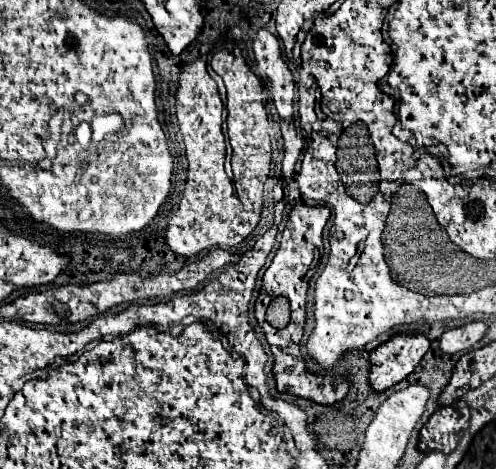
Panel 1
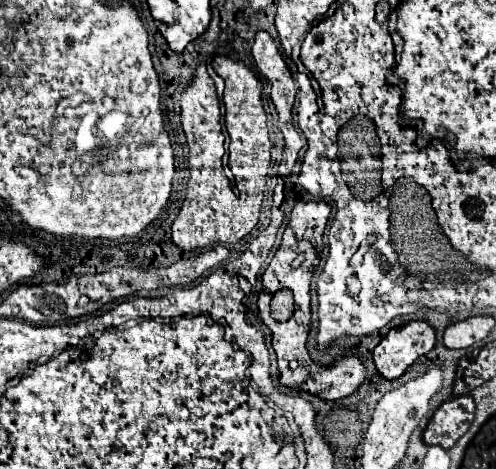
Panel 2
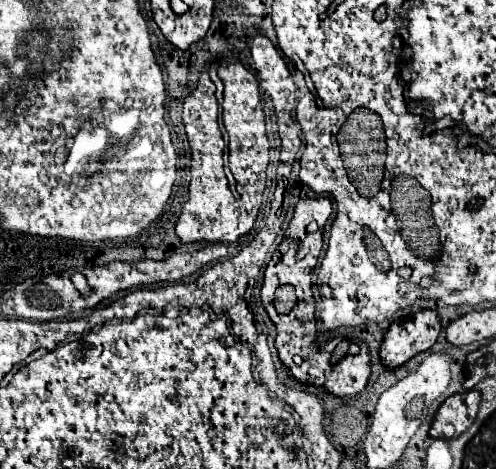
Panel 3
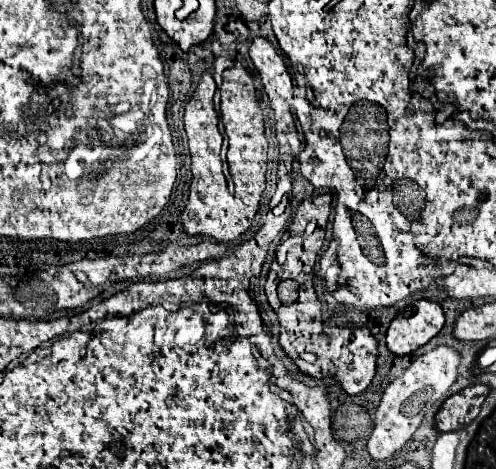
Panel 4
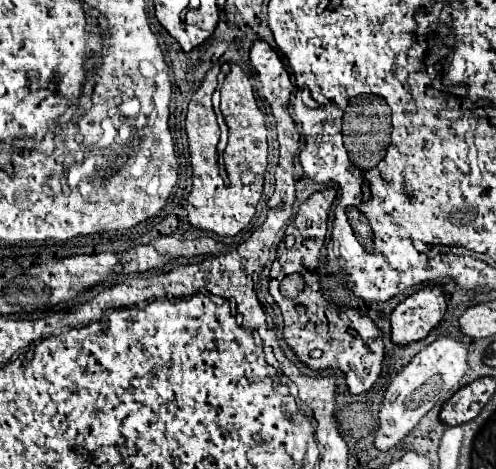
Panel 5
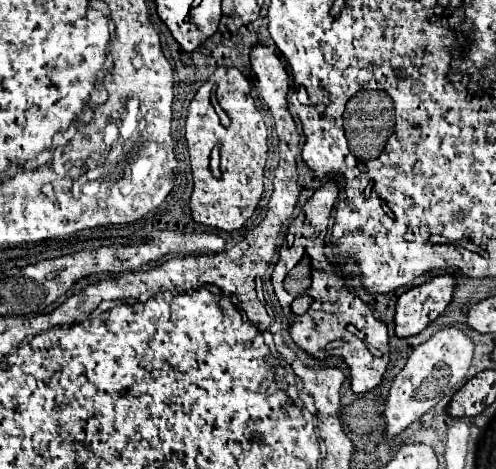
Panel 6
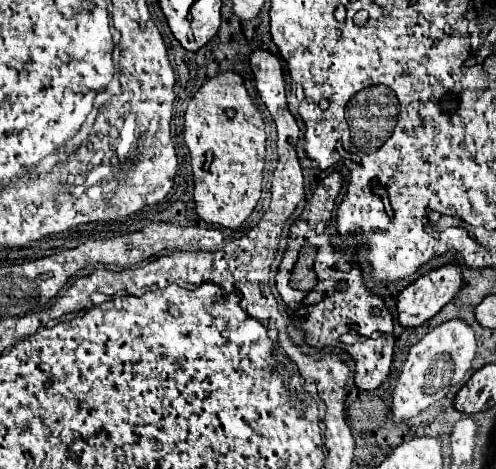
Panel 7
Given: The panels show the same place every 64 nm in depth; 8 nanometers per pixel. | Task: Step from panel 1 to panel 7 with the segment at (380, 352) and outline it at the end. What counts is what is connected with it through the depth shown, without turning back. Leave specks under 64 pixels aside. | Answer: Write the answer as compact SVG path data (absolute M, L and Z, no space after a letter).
M458 264L432 270L404 288L398 296L398 322L402 328L418 328L434 318L462 288Z

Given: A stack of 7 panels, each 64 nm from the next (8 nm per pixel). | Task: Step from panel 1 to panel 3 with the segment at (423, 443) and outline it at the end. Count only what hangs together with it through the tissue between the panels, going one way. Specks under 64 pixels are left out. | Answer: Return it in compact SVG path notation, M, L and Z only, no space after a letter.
M460 392L444 400L444 404L438 408L434 422L430 426L430 438L444 438L444 440L454 440L462 432L466 432L476 414L478 414L478 404L480 404L480 392Z

